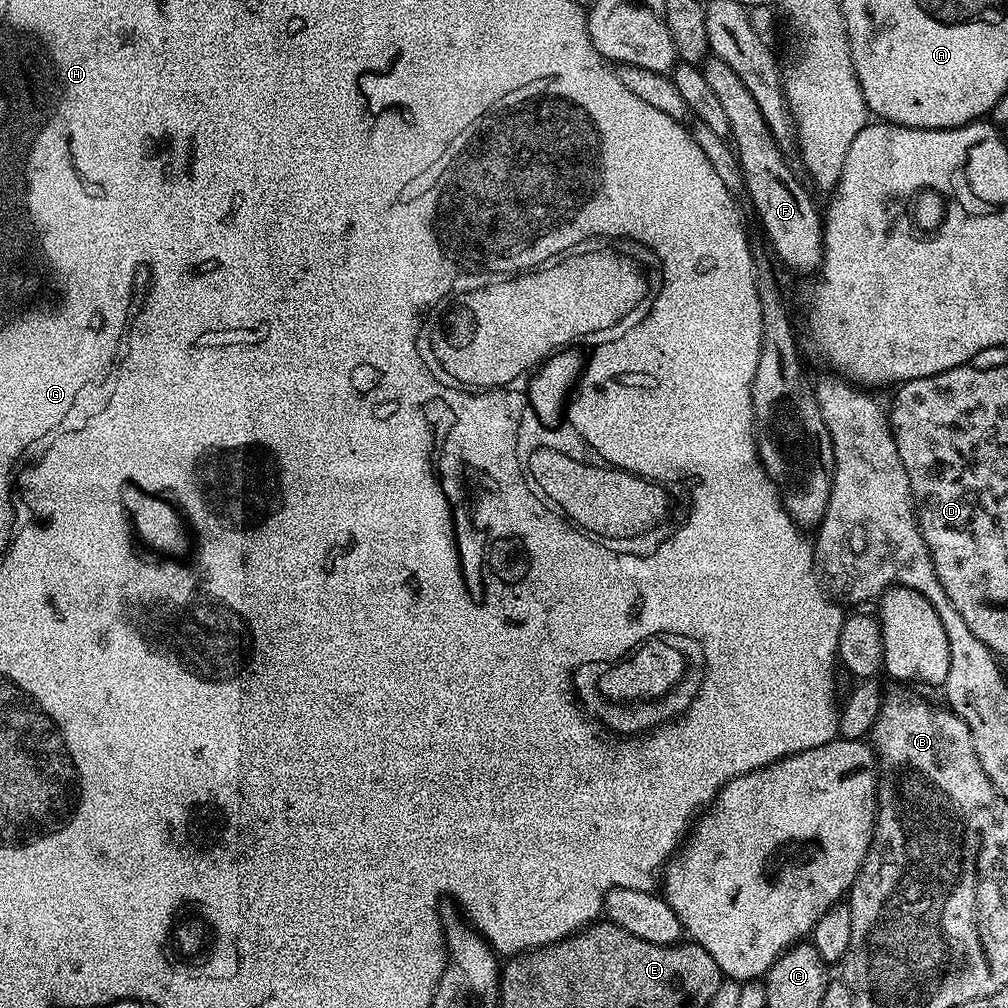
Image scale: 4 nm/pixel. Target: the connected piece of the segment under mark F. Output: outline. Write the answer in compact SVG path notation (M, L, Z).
M715 58L705 59L702 71L710 90L714 90L726 113L730 140L743 172L743 187L760 215L760 222L777 258L796 272L815 273L824 262L821 209L820 212L816 209L811 194L784 161L785 153L773 138L770 126L766 126L766 118L762 118L758 102L754 102L750 90L742 86L742 78L738 78L738 74L734 74L726 62Z

